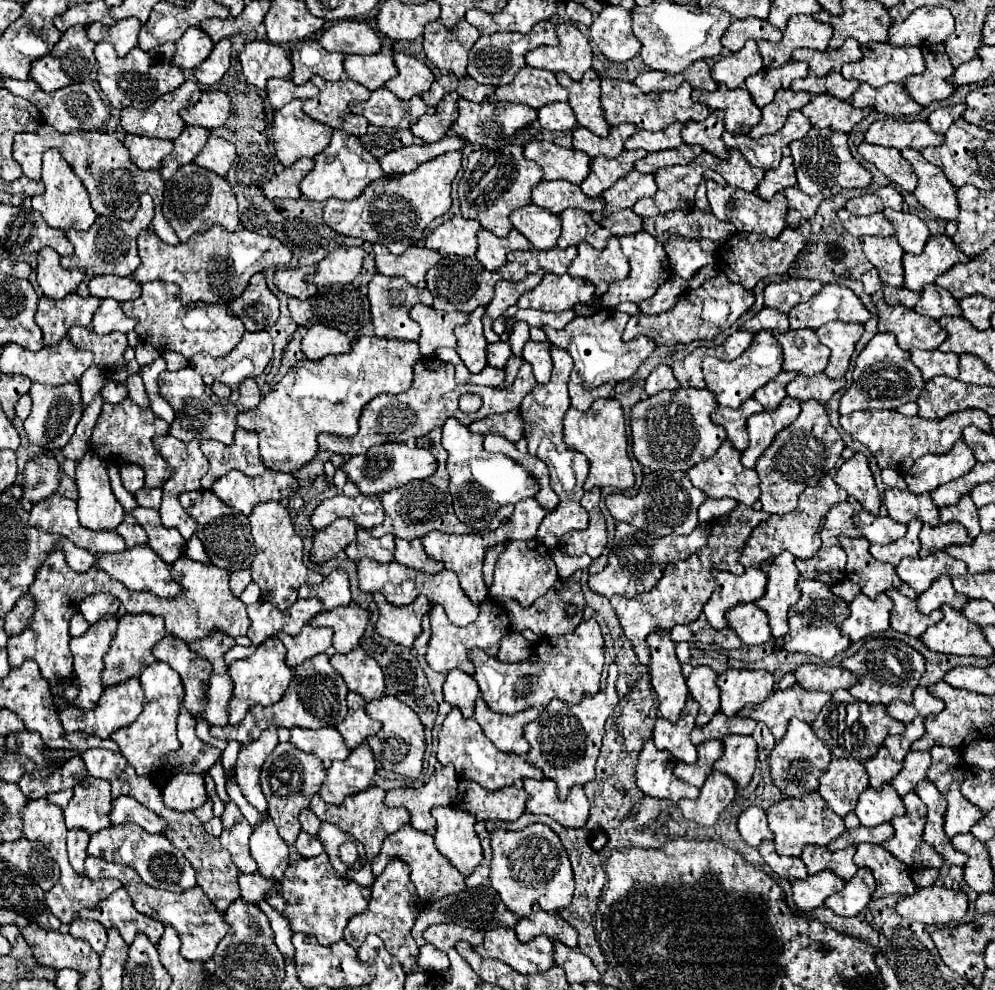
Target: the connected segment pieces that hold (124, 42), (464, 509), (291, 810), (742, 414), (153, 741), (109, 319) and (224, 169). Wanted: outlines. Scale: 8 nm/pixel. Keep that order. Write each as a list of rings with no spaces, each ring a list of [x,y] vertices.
[[[128,17],[128,19],[116,21],[114,27],[104,27],[100,23],[92,23],[86,27],[86,33],[94,43],[98,43],[98,41],[112,43],[116,53],[120,57],[124,57],[130,49],[134,49],[138,45],[140,27],[142,27],[142,23],[136,17]]]
[[[447,419],[446,425],[442,427],[442,447],[448,451],[446,463],[446,469],[450,473],[448,491],[452,493],[454,499],[452,505],[456,517],[472,529],[486,529],[500,507],[518,503],[540,491],[540,485],[536,485],[534,477],[530,477],[516,461],[512,461],[506,455],[500,457],[484,451],[482,435],[470,433],[468,427],[457,419]]]
[[[278,743],[274,751],[266,757],[260,781],[262,791],[268,801],[268,815],[274,819],[280,837],[286,841],[286,845],[294,845],[300,829],[298,815],[302,809],[308,809],[310,797],[318,793],[320,785],[326,779],[326,767],[318,757],[312,757],[300,749],[296,749],[292,743]]]
[[[748,399],[744,401],[738,409],[730,409],[730,407],[722,407],[718,405],[712,411],[712,423],[720,425],[726,429],[728,439],[732,441],[732,445],[738,451],[744,451],[748,447],[748,431],[746,431],[746,419],[754,413],[760,413],[762,405],[756,399]]]
[[[152,663],[148,669],[144,669],[144,673],[140,675],[140,683],[146,693],[144,711],[132,725],[114,731],[110,739],[118,745],[120,753],[128,759],[136,773],[150,775],[162,765],[162,753],[170,753],[180,747],[180,741],[176,737],[176,719],[180,713],[180,701],[184,697],[184,687],[178,673],[172,667],[168,669],[168,665],[164,663]]]
[[[104,299],[100,309],[94,313],[94,319],[92,319],[94,333],[112,333],[112,331],[128,333],[134,329],[134,325],[136,325],[134,319],[126,317],[122,313],[120,303],[114,299]]]
[[[210,137],[206,141],[204,149],[196,155],[194,163],[224,177],[232,165],[234,157],[236,157],[236,151],[234,151],[232,143],[228,143],[226,139],[220,139],[220,137]]]

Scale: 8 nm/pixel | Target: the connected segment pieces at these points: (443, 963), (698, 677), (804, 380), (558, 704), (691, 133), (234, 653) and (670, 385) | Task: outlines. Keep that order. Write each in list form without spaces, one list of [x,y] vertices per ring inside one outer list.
[[[426,943],[424,947],[420,947],[420,957],[418,957],[418,965],[426,971],[444,971],[448,969],[450,961],[448,955],[438,951],[434,945]]]
[[[710,667],[692,669],[692,675],[688,679],[688,689],[690,689],[692,699],[700,705],[700,711],[698,711],[698,717],[696,717],[696,725],[704,727],[714,717],[714,713],[720,707],[720,701],[714,707],[714,693],[718,693],[716,673]]]
[[[818,373],[814,377],[804,377],[804,375],[798,375],[794,381],[788,383],[786,387],[786,393],[790,397],[796,397],[800,401],[806,401],[806,399],[816,399],[820,403],[828,403],[830,397],[842,389],[846,385],[846,379],[828,379],[824,373]]]
[[[613,662],[609,666],[608,685],[604,691],[584,697],[578,705],[568,705],[560,699],[554,699],[536,721],[524,727],[524,739],[530,743],[526,759],[530,765],[542,769],[542,773],[558,785],[560,799],[568,797],[574,785],[586,785],[594,779],[594,765],[604,737],[604,723],[618,703],[615,689],[617,676],[617,665]]]
[[[710,111],[708,121],[686,123],[682,129],[682,139],[688,145],[700,145],[704,151],[716,155],[718,159],[728,159],[728,149],[722,143],[724,131],[724,111]]]
[[[236,645],[236,647],[232,647],[232,649],[226,653],[226,663],[230,665],[232,659],[244,659],[244,657],[250,657],[255,650],[256,648],[254,645],[250,645],[250,647],[240,647],[240,645]]]
[[[668,365],[656,367],[656,369],[648,375],[648,379],[646,379],[646,395],[648,395],[648,397],[652,397],[652,395],[656,395],[656,393],[660,393],[660,391],[666,391],[666,389],[676,391],[678,387],[680,387],[680,385],[678,385],[678,381],[674,379],[672,369],[670,369]]]

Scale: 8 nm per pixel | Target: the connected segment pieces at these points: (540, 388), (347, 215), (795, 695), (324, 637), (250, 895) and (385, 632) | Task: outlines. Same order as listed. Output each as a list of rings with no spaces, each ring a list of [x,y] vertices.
[[[552,347],[552,361],[554,361],[552,379],[546,385],[536,385],[536,389],[524,397],[522,407],[520,407],[522,419],[524,419],[524,437],[528,441],[528,451],[546,463],[546,467],[550,469],[550,487],[560,497],[558,507],[544,517],[544,521],[538,529],[538,539],[548,549],[554,549],[558,539],[564,533],[584,531],[588,527],[588,513],[582,509],[580,499],[584,495],[582,485],[584,485],[584,481],[588,477],[588,469],[590,469],[590,463],[588,463],[586,455],[578,453],[576,449],[570,449],[564,443],[564,437],[562,437],[564,415],[570,407],[570,397],[568,397],[566,383],[570,379],[572,369],[574,369],[572,357],[564,349]]]
[[[460,151],[444,153],[428,163],[422,163],[416,171],[406,175],[392,175],[372,181],[364,193],[354,201],[328,199],[324,205],[324,221],[336,233],[346,237],[360,237],[368,243],[382,243],[392,253],[400,255],[406,247],[420,241],[424,229],[440,215],[448,213],[452,205],[450,185],[460,171],[462,157]]]
[[[798,683],[784,691],[776,691],[772,697],[768,697],[764,703],[744,707],[738,715],[740,717],[752,717],[756,721],[762,721],[774,735],[776,741],[780,741],[786,733],[788,721],[792,717],[798,717],[804,723],[812,723],[816,715],[820,713],[822,705],[828,703],[832,695],[820,693],[820,691],[806,691]]]
[[[304,625],[304,629],[292,637],[292,635],[286,635],[286,633],[278,633],[274,635],[276,639],[280,639],[288,651],[286,655],[286,665],[288,667],[296,667],[300,665],[302,661],[318,655],[318,653],[328,653],[332,649],[332,629],[328,627],[310,627],[310,625]]]
[[[260,873],[240,875],[242,899],[248,901],[248,903],[258,903],[260,899],[264,899],[264,893],[270,891],[272,887],[274,887],[274,881],[268,881],[268,879],[260,877]]]
[[[374,593],[374,601],[380,611],[374,631],[380,637],[386,637],[396,645],[412,647],[412,643],[422,633],[420,621],[428,613],[430,601],[424,595],[418,595],[414,599],[414,603],[404,605],[404,607],[396,607],[396,605],[390,605],[386,601],[386,597],[380,593]]]

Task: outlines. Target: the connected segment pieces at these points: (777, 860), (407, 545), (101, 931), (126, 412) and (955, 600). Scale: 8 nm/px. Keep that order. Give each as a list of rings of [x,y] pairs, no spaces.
[[[762,841],[762,845],[758,847],[762,859],[770,865],[770,869],[780,875],[782,879],[804,879],[808,877],[808,871],[802,865],[802,859],[792,859],[792,857],[782,857],[774,851],[774,843],[772,841]]]
[[[396,539],[396,555],[394,559],[406,567],[412,567],[416,571],[426,571],[430,575],[436,575],[442,571],[442,565],[436,561],[428,561],[428,555],[424,553],[422,541],[414,539],[414,541],[404,541],[404,539]]]
[[[76,917],[70,923],[70,935],[88,941],[96,953],[102,953],[106,947],[106,929],[98,921],[82,921]]]
[[[132,399],[122,401],[120,405],[104,403],[102,413],[96,421],[96,427],[90,437],[90,447],[96,451],[100,459],[104,459],[110,465],[126,465],[126,463],[136,463],[144,469],[146,473],[146,485],[148,487],[160,487],[164,479],[172,473],[168,463],[160,457],[156,447],[152,445],[154,435],[168,435],[168,423],[162,421],[152,413],[152,409],[142,409],[138,407]]]
[[[938,577],[928,591],[918,595],[916,603],[920,613],[932,613],[934,609],[940,609],[942,605],[950,605],[952,609],[962,611],[962,607],[968,603],[968,597],[952,589],[952,577]]]

